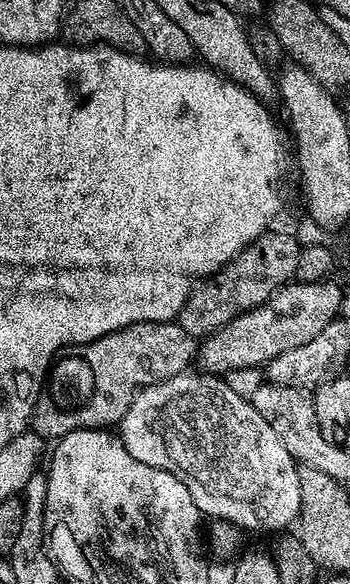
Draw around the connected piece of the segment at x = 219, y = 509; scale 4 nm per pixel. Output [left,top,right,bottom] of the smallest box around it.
[120,373,302,533]

